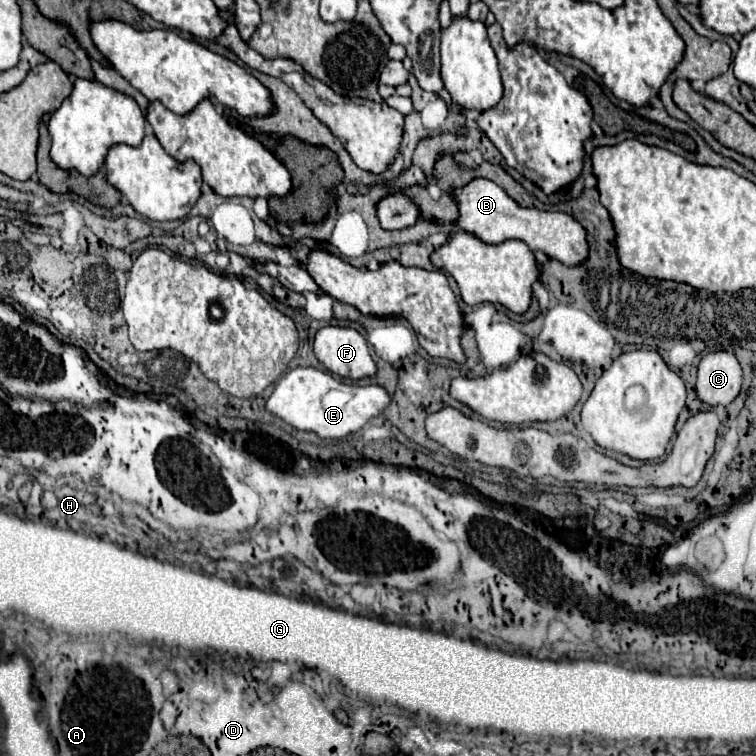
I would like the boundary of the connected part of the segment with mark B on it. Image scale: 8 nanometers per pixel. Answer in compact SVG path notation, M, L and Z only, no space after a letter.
M474 179L466 187L456 191L456 201L460 207L458 227L476 235L484 243L502 243L508 239L520 239L530 249L538 249L550 259L558 259L564 265L582 265L588 259L586 229L570 215L556 211L524 209L514 199L510 199L504 189L488 179Z

